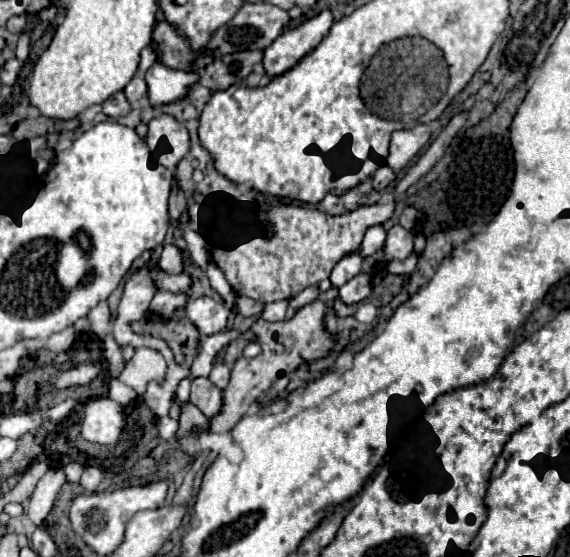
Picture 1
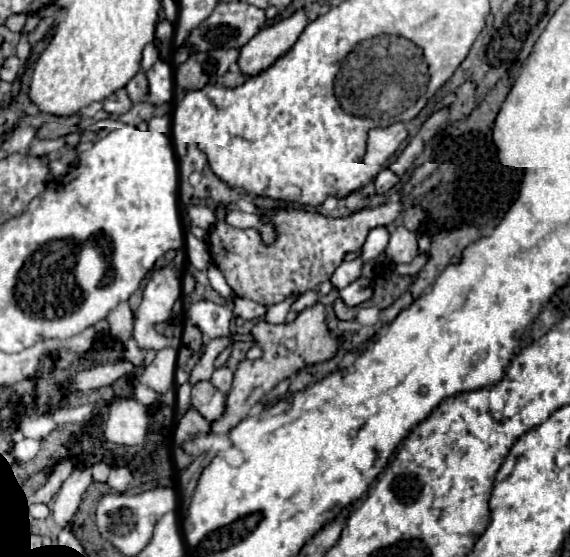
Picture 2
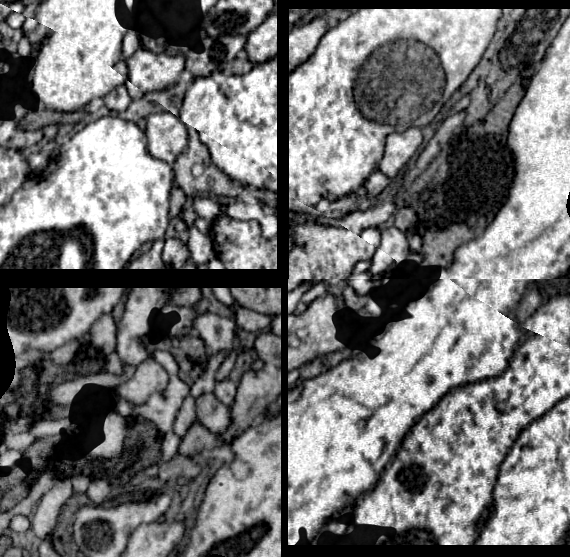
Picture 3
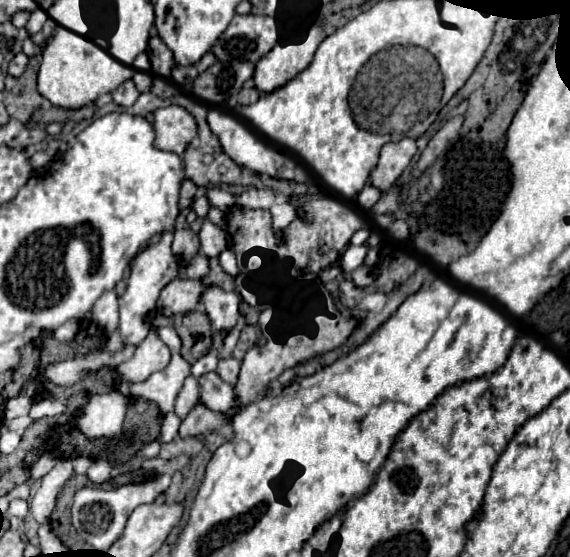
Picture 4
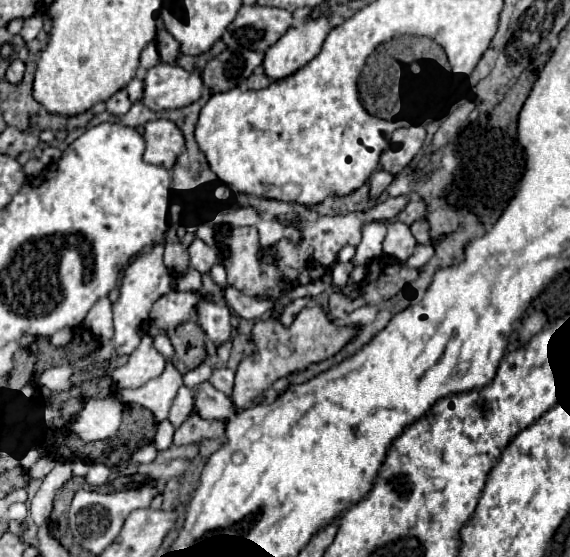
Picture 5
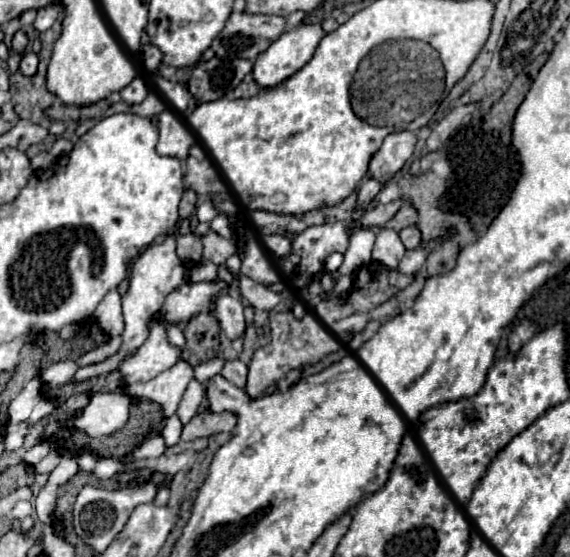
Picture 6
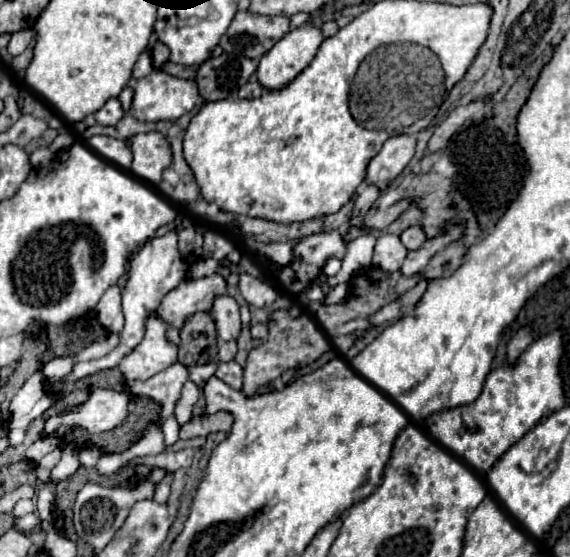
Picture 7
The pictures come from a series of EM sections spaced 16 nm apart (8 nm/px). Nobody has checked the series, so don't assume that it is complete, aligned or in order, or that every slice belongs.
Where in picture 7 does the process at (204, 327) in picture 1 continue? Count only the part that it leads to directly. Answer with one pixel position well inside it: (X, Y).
(227, 314)

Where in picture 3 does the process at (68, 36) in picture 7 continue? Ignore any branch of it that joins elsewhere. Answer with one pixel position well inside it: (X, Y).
(88, 4)

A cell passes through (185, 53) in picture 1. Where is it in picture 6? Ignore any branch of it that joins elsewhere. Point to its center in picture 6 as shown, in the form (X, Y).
(151, 56)

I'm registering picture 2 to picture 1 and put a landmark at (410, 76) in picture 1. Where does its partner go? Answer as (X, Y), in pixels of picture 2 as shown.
(387, 75)

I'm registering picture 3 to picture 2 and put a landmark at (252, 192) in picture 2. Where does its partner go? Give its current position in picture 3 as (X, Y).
(254, 183)

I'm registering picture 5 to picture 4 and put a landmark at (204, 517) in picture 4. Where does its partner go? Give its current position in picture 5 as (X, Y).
(200, 523)

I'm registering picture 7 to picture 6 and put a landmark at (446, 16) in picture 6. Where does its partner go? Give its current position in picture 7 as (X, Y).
(446, 19)

